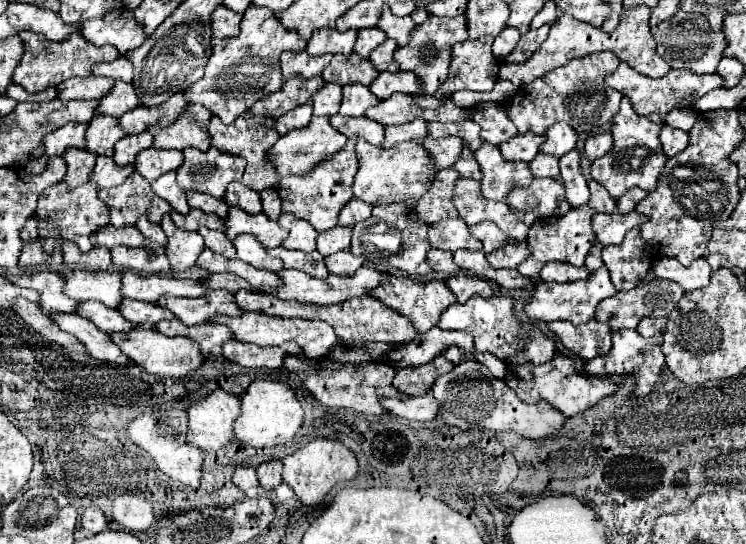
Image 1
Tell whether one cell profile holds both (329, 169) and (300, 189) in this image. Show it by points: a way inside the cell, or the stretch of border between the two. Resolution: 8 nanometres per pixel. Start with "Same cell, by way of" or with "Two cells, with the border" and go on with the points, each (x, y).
Same cell, by way of (317, 181)

